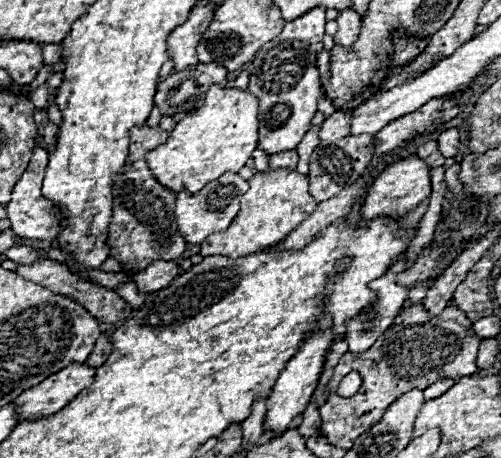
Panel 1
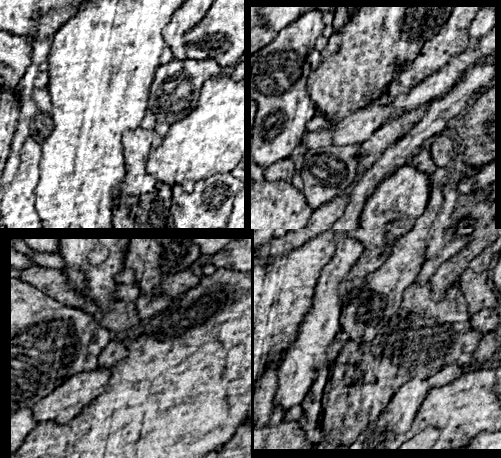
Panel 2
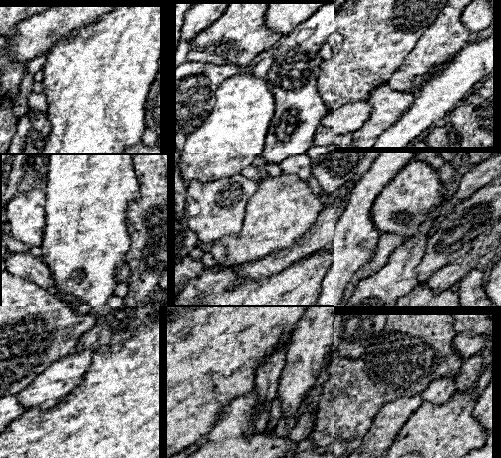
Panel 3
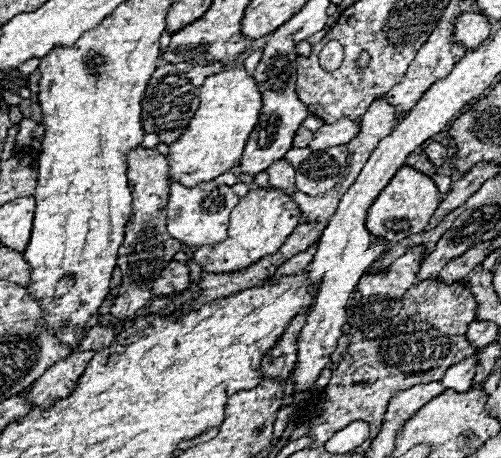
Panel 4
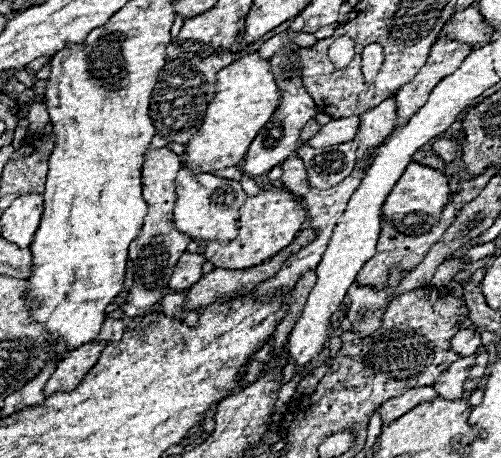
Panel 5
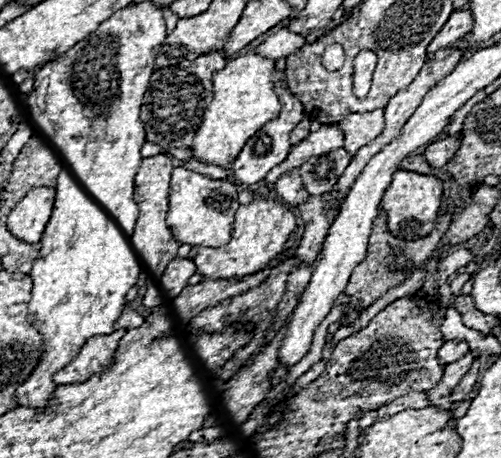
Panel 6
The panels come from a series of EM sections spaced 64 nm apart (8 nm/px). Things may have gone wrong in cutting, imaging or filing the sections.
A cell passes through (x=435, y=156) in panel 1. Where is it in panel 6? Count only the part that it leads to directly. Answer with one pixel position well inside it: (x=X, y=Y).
(x=419, y=164)

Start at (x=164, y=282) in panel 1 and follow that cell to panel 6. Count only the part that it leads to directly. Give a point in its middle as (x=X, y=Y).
(x=175, y=280)

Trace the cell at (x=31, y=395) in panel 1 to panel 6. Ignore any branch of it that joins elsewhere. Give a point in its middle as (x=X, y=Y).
(x=99, y=352)

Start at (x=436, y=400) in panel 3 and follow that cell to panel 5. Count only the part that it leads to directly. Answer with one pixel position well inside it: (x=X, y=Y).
(x=451, y=385)

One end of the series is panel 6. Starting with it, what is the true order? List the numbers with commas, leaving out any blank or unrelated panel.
6, 5, 4, 3, 2, 1

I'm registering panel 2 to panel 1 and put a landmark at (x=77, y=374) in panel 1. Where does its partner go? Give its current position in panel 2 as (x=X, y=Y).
(x=88, y=384)

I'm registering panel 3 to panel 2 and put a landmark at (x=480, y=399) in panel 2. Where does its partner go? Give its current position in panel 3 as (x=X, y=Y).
(x=468, y=417)

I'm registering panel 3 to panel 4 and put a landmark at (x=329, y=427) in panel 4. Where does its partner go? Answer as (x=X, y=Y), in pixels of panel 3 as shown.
(x=318, y=433)

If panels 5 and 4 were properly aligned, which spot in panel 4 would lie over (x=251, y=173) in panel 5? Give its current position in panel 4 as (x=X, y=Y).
(x=241, y=178)

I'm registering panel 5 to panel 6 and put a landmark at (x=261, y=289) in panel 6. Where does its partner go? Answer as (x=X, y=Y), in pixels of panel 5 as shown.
(x=270, y=283)

